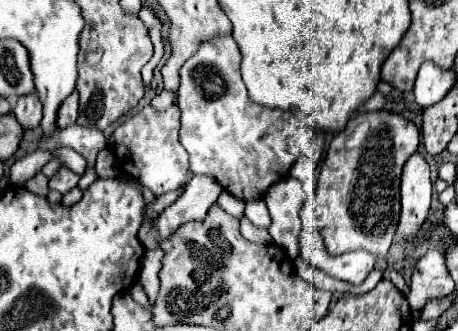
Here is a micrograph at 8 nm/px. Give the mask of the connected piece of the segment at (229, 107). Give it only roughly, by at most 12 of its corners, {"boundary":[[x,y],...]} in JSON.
{"boundary":[[230,34],[180,68],[190,170],[262,198],[296,116],[250,102]]}

